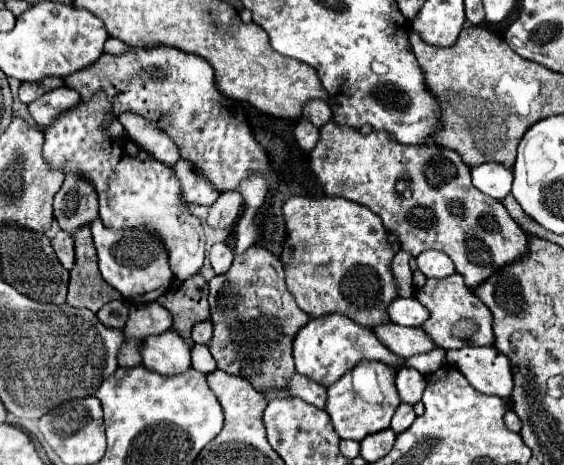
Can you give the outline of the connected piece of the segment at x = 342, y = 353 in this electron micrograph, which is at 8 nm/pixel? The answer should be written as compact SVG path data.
M329 313L323 317L309 319L309 323L301 327L293 339L293 357L295 357L297 373L305 375L307 379L313 379L315 383L321 383L323 387L333 385L337 379L341 379L341 375L345 375L361 361L381 361L389 365L393 371L405 367L405 359L389 351L377 339L377 335L373 335L371 329L357 325L349 317L339 313Z

